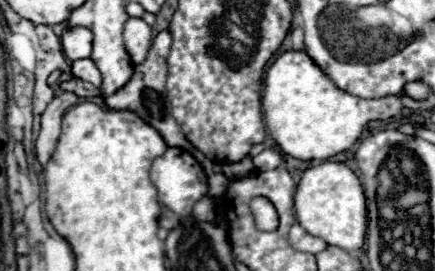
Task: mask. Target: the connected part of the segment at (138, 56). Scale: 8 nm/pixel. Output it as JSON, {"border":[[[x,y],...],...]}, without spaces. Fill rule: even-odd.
{"border":[[[130,17],[124,25],[124,45],[132,61],[138,65],[146,59],[146,53],[152,45],[152,29],[140,17]]]}

